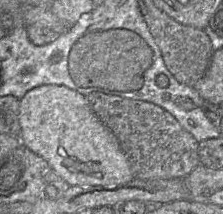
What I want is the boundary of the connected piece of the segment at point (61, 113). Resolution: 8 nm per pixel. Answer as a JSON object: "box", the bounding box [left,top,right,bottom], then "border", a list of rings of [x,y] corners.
{"box":[20,85,134,186],"border":[[[40,85],[20,99],[22,145],[42,157],[70,186],[121,186],[134,179],[113,132],[96,116],[87,97],[64,85]]]}

